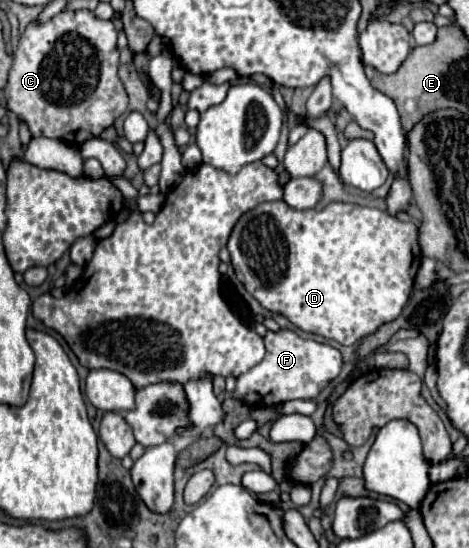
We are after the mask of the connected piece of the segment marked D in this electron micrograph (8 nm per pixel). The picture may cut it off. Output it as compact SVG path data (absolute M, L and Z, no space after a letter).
M284 201L260 203L238 219L228 239L228 251L236 277L262 307L284 315L294 327L306 333L334 339L340 345L354 345L372 335L372 331L378 331L380 325L400 317L404 303L410 299L422 259L414 223L354 203L330 203L320 211L296 211Z

